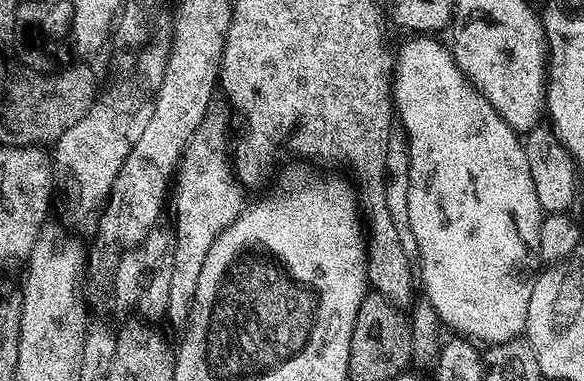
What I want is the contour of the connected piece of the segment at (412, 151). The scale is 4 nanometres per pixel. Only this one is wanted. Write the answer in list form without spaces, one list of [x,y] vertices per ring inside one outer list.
[[[412,37],[409,43],[400,47],[400,55],[394,59],[394,78],[392,79],[392,98],[398,123],[404,126],[408,148],[408,172],[410,173],[410,193],[408,194],[408,212],[410,213],[410,229],[414,229],[414,237],[418,241],[420,257],[418,275],[424,278],[423,292],[428,295],[437,311],[441,324],[457,327],[457,332],[471,337],[484,345],[504,343],[517,338],[528,326],[528,310],[530,309],[530,293],[536,284],[536,277],[542,267],[539,251],[539,229],[542,220],[538,193],[534,193],[534,177],[532,164],[528,162],[525,144],[520,144],[521,136],[512,130],[511,125],[503,119],[490,105],[488,98],[464,75],[451,50],[439,43],[436,37]]]

